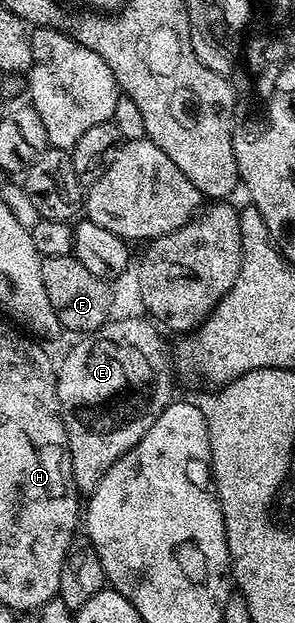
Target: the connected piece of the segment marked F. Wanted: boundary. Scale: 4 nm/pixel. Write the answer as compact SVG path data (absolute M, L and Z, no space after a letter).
M73 254L61 258L42 257L41 286L45 286L45 295L53 306L53 314L57 314L60 329L79 332L75 334L90 334L112 319L111 307L115 304L112 285L85 270L85 266L81 266Z

